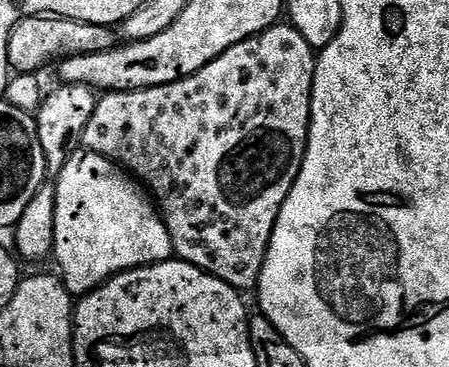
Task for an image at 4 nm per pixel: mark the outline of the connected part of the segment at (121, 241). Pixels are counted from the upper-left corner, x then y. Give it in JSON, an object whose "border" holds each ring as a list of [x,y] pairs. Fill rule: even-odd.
{"border":[[[80,148],[69,156],[65,167],[54,178],[56,203],[54,204],[54,259],[60,265],[58,277],[68,293],[83,296],[97,290],[123,270],[136,270],[139,266],[153,266],[173,257],[170,232],[159,209],[147,189],[127,170],[106,156]]]}

